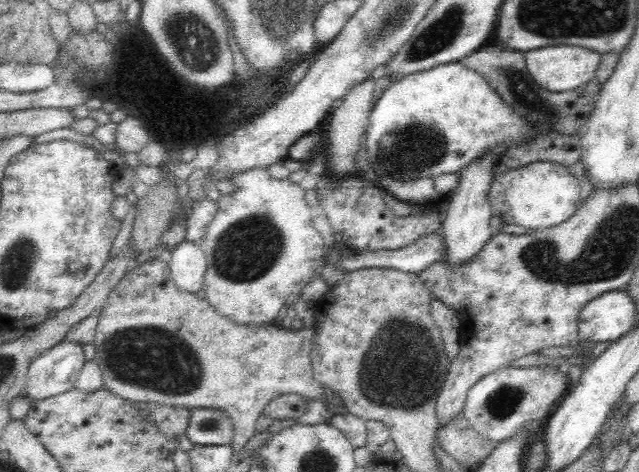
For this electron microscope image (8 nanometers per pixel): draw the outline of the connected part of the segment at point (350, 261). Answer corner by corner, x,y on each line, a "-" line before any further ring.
441,231
424,233
413,242
398,249
380,249
356,253
356,255
342,255
338,268
351,272
365,267
380,267
417,274
430,267
432,263
442,260
445,254
446,242

